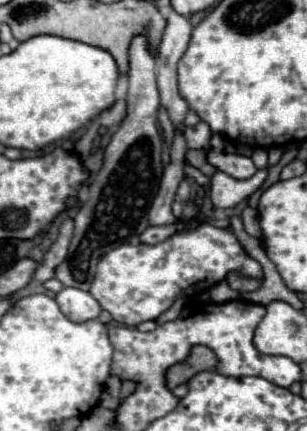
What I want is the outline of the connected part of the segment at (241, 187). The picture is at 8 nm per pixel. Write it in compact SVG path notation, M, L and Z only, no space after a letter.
M266 169L256 171L254 177L240 181L234 179L222 171L216 171L210 179L210 197L214 207L226 209L226 207L236 207L240 201L250 197L266 179Z

